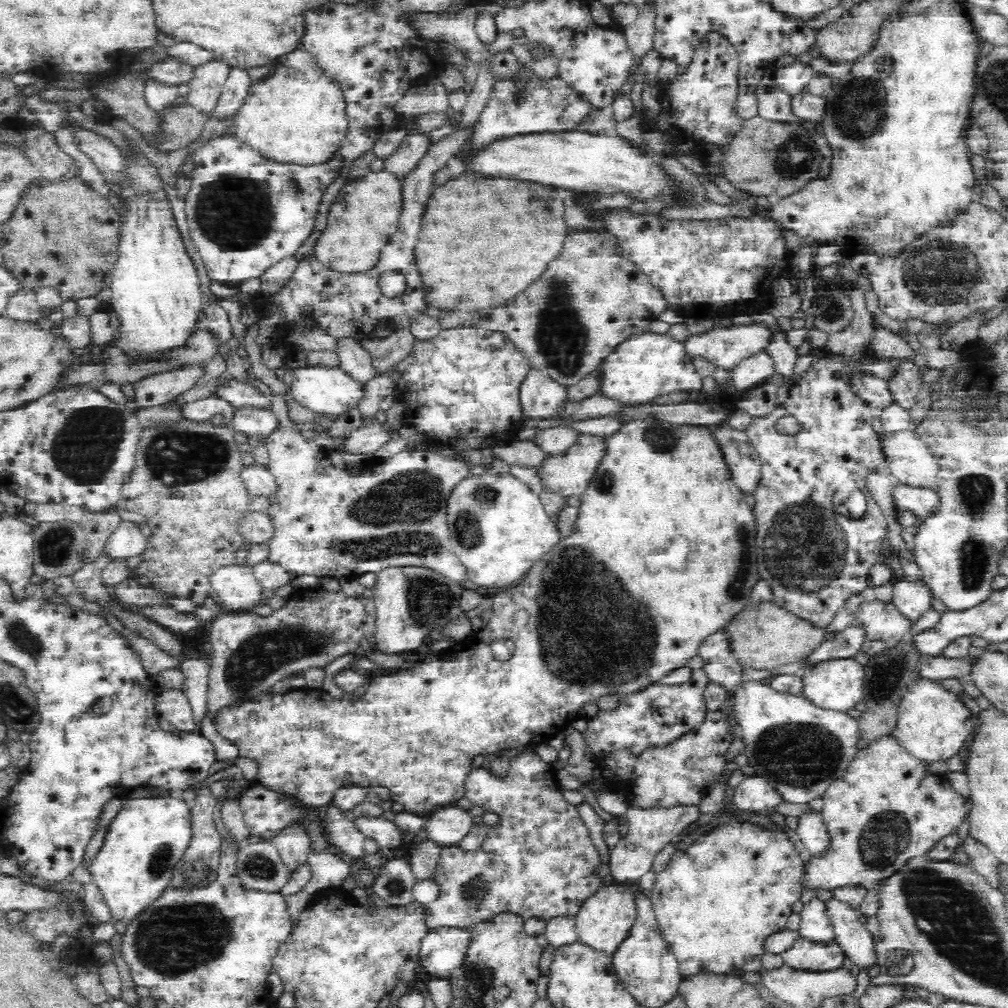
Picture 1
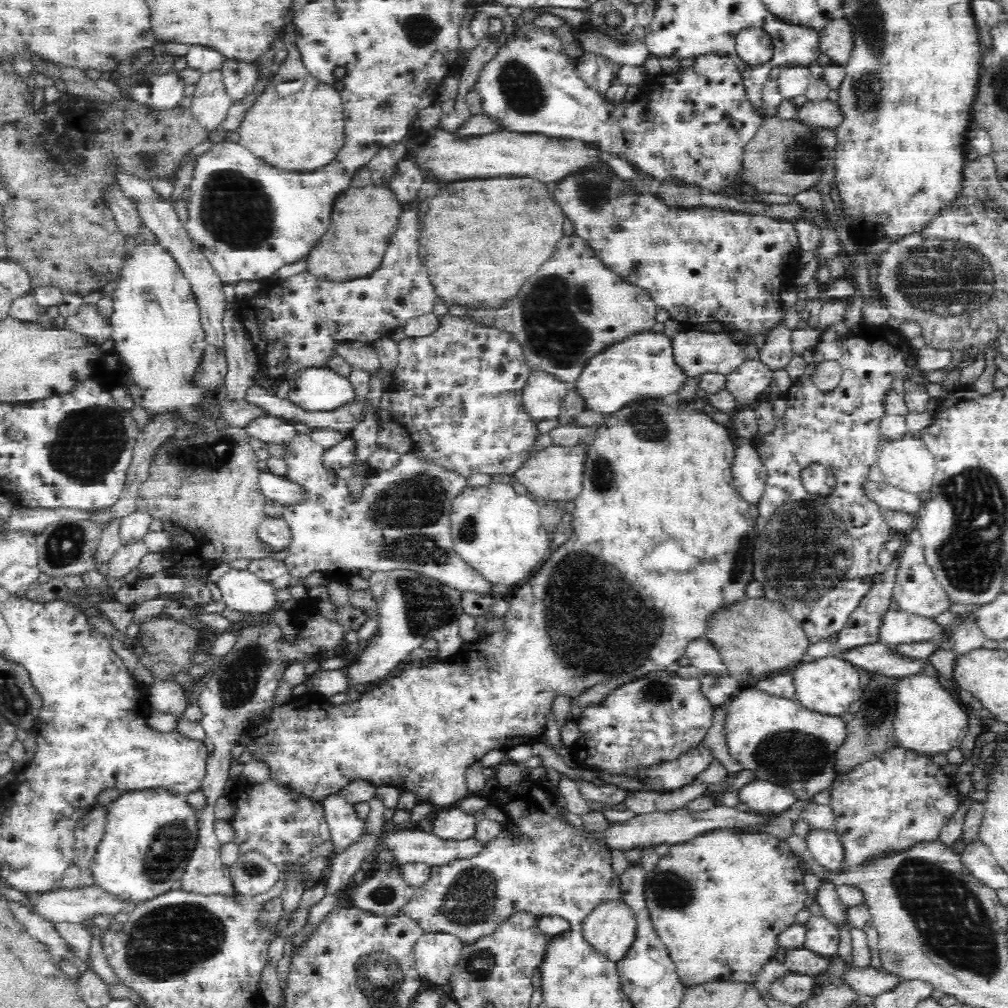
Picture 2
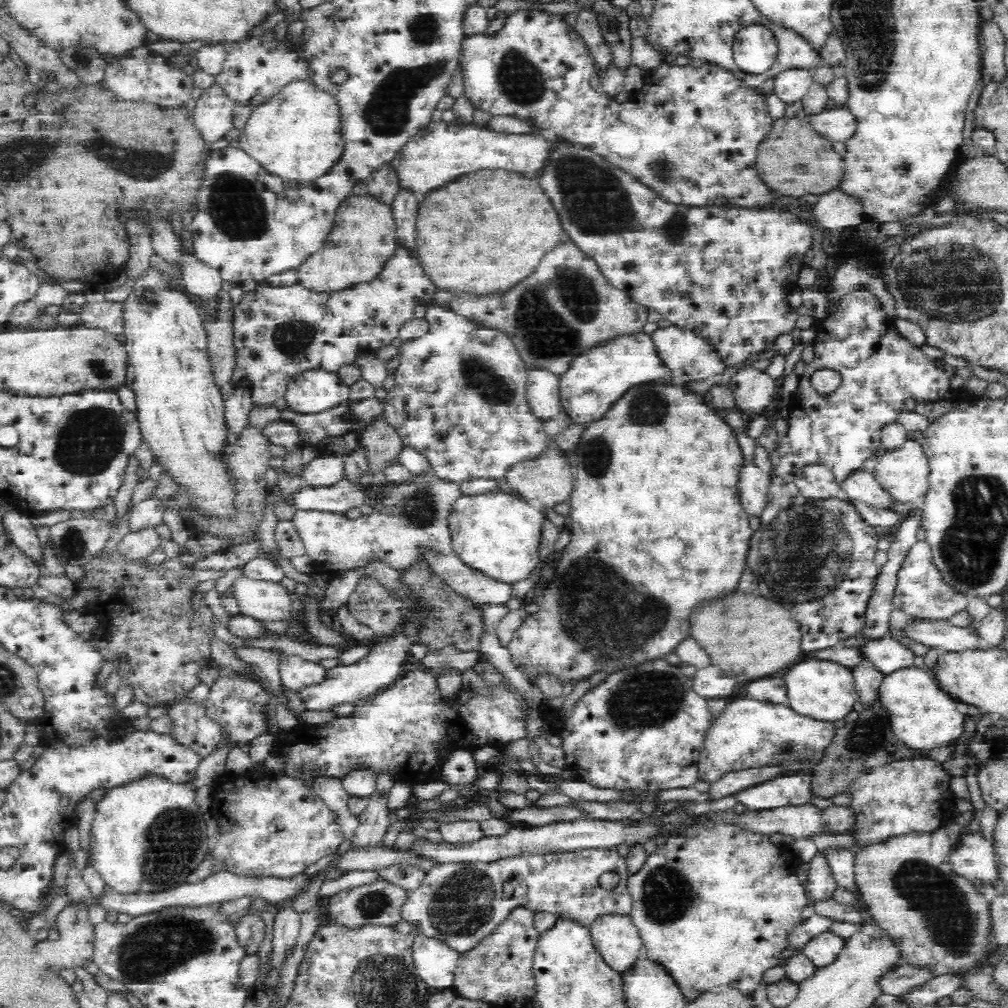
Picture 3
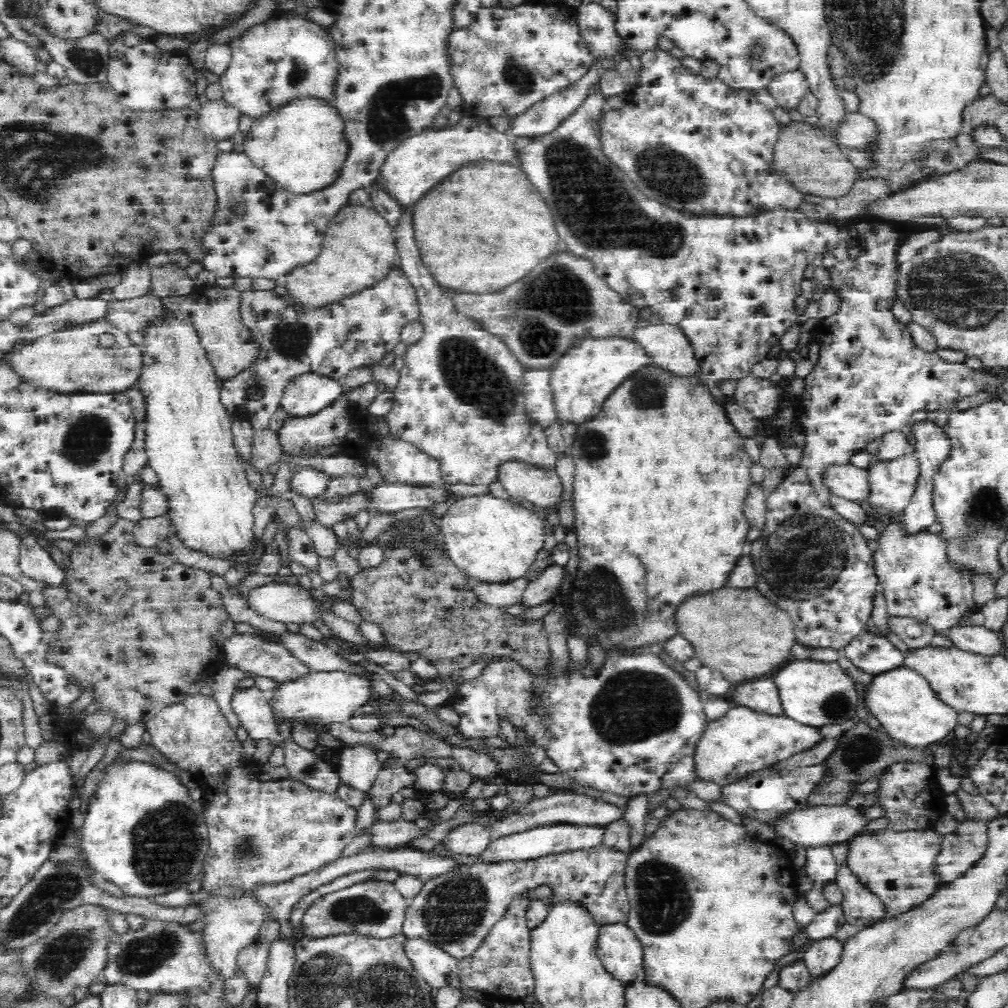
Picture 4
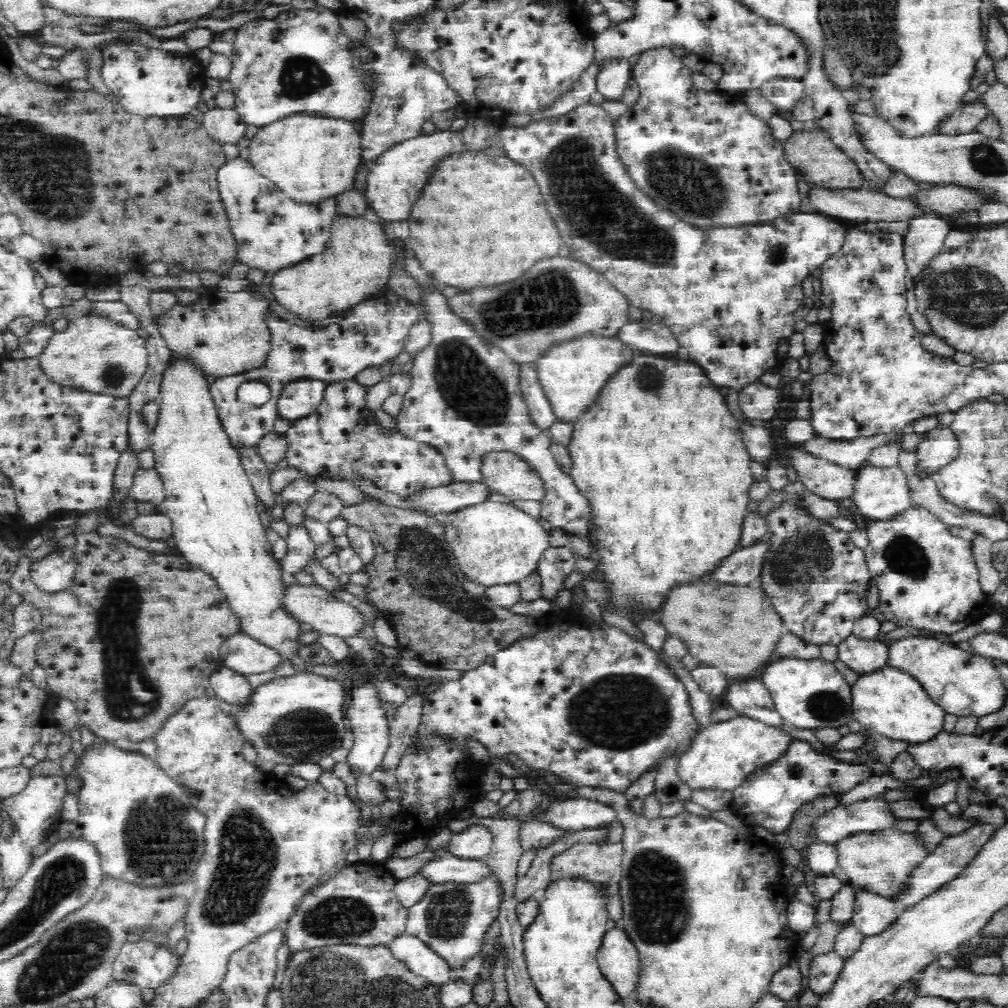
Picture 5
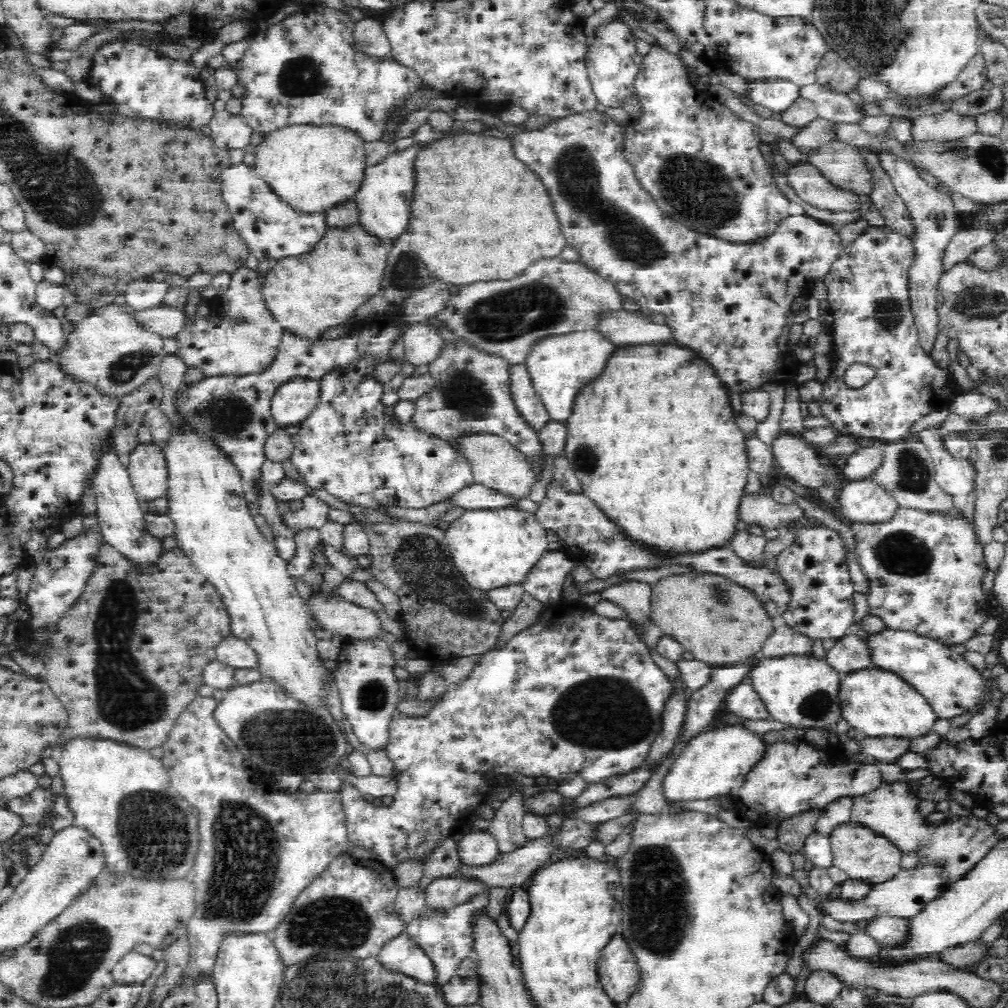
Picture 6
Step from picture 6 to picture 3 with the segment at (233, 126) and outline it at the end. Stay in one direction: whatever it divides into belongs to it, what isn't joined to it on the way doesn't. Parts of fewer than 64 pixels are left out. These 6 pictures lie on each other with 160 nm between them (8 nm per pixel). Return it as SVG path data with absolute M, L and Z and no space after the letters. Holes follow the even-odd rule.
M216 80L208 89L204 89L202 96L196 100L192 119L200 131L205 151L209 151L214 142L224 138L224 135L233 128L235 106Z

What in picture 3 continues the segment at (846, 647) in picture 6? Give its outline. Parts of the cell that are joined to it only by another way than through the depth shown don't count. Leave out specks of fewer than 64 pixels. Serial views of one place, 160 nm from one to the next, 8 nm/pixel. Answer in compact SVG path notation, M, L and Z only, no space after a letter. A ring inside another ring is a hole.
M890 633L878 640L870 640L870 642L863 643L860 647L866 660L872 661L872 664L884 673L884 676L902 670L904 668L914 667L914 652L906 646L892 638Z

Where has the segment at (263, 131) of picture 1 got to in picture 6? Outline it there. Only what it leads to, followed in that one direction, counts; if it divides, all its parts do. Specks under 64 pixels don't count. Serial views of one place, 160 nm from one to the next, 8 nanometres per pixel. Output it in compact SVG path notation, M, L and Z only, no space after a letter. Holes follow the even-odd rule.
M296 123L280 127L263 135L263 140L255 146L253 169L263 178L274 193L288 202L296 210L326 212L337 204L355 198L365 173L365 141L356 132L334 125L316 126L314 123Z

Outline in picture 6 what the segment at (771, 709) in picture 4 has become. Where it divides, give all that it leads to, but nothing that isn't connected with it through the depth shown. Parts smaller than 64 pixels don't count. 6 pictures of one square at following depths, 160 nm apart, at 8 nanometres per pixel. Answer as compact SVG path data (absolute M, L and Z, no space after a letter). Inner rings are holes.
M749 677L733 686L725 696L728 712L744 720L772 720L770 711L764 705Z

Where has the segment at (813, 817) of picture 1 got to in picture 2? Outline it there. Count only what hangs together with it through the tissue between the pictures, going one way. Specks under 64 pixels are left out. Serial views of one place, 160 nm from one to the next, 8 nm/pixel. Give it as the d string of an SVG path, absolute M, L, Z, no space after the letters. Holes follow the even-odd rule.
M810 829L805 837L805 845L807 852L820 866L830 869L833 873L840 873L843 848L833 830Z

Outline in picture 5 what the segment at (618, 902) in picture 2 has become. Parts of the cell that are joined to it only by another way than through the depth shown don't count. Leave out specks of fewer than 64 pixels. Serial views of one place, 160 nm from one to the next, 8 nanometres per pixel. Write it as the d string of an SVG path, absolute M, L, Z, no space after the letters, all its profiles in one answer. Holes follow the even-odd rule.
M611 925L606 930L597 962L605 979L623 1000L635 994L641 971L639 953L619 925Z

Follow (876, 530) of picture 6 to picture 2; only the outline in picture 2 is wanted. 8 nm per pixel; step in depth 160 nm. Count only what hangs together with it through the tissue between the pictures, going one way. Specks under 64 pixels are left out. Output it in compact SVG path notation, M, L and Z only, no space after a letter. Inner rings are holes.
M905 538L903 548L898 555L899 565L896 570L896 582L893 586L892 599L896 599L896 604L900 610L908 614L933 619L940 613L950 608L948 597L934 578L931 568L923 560L922 544L908 542Z

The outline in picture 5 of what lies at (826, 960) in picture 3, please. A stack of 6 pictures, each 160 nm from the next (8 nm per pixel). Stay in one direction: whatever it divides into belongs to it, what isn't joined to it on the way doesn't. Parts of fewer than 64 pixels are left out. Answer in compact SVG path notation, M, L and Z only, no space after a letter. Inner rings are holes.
M834 950L816 954L810 960L808 987L816 995L826 994L832 988L832 984L838 980L842 966L844 966L844 958L838 956Z

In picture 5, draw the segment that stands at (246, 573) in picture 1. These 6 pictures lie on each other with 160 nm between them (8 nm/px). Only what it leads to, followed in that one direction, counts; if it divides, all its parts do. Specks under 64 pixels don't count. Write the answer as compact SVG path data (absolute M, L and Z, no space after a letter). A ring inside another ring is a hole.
M296 583L286 587L281 596L281 608L298 622L310 624L312 630L316 630L320 634L330 634L330 636L342 636L343 638L356 636L362 632L366 622L354 606L336 598L334 594L316 584L302 586Z

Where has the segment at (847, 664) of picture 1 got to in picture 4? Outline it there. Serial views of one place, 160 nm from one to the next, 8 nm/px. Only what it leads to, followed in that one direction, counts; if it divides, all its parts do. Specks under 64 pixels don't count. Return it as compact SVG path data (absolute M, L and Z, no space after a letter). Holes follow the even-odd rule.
M806 658L788 662L780 668L782 670L778 670L774 678L779 687L783 712L789 718L814 727L841 725L854 718L861 698L858 698L852 676L840 667L838 661L822 662Z

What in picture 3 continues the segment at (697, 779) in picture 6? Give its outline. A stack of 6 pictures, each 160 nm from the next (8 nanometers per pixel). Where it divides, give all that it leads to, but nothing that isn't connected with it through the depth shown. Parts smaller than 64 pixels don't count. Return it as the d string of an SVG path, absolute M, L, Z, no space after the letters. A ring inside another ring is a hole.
M746 695L742 698L729 699L720 716L714 719L704 736L704 744L697 762L698 780L716 782L725 772L740 769L756 769L762 766L779 766L785 770L786 775L798 774L798 772L812 772L822 760L830 742L836 736L834 722L823 722L810 716L804 716L796 712L790 705L784 703L772 703L758 701L758 699Z

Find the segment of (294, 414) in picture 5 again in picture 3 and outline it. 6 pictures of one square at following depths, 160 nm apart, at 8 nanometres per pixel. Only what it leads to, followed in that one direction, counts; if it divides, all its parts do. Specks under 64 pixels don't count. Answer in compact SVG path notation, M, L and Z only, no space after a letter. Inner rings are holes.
M305 370L288 382L285 399L290 410L302 414L321 413L347 402L349 386L337 372Z

